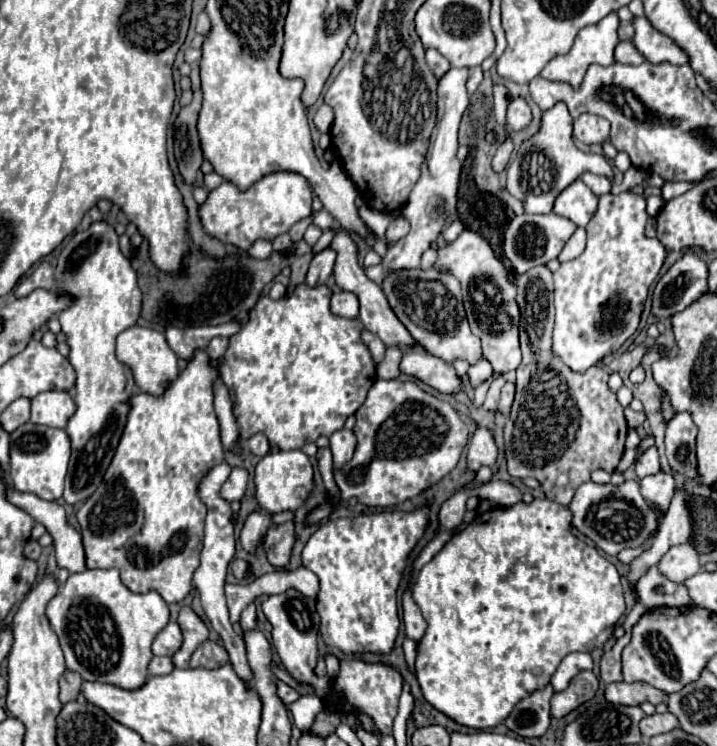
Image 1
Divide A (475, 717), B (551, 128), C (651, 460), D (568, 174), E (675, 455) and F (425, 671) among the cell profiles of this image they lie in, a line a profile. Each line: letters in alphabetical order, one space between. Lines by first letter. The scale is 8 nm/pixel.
A F
B D
C
E

